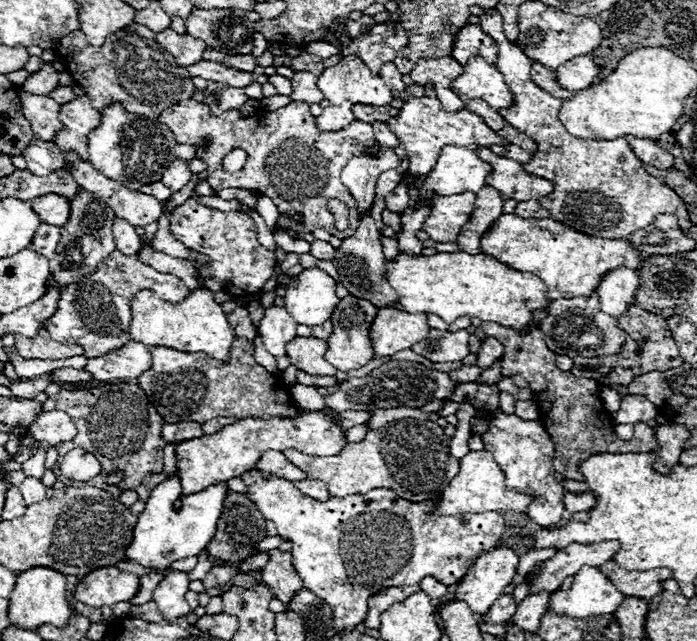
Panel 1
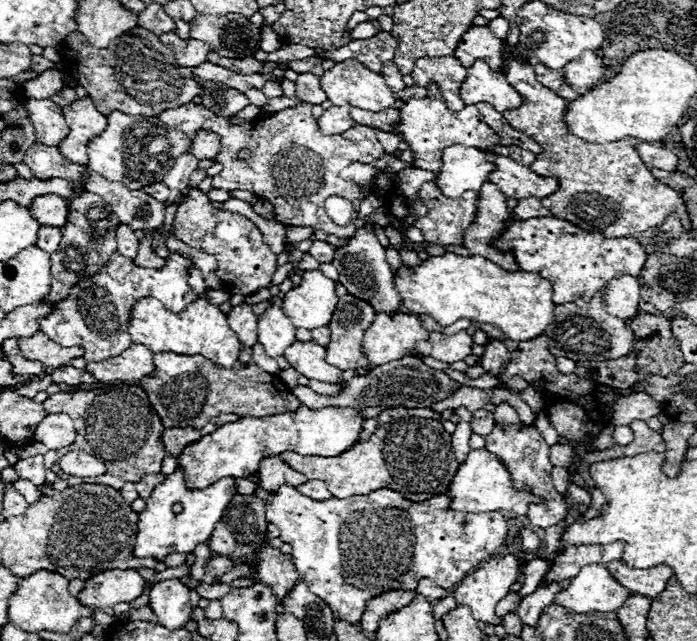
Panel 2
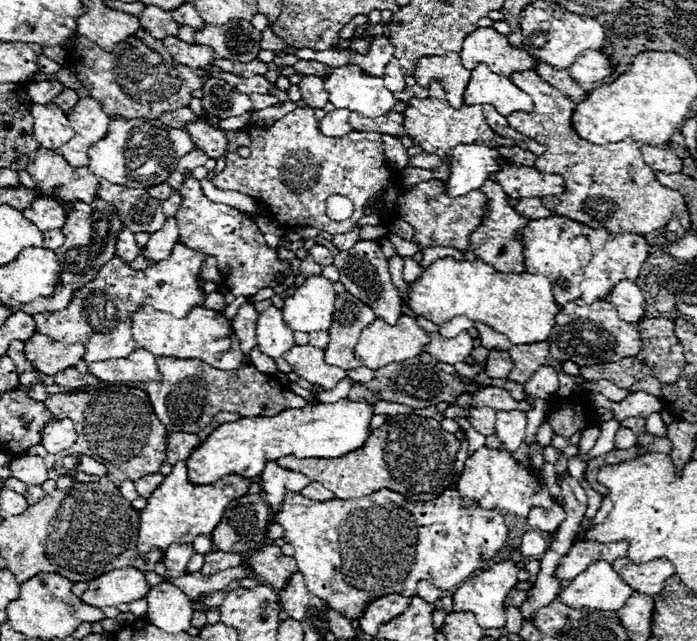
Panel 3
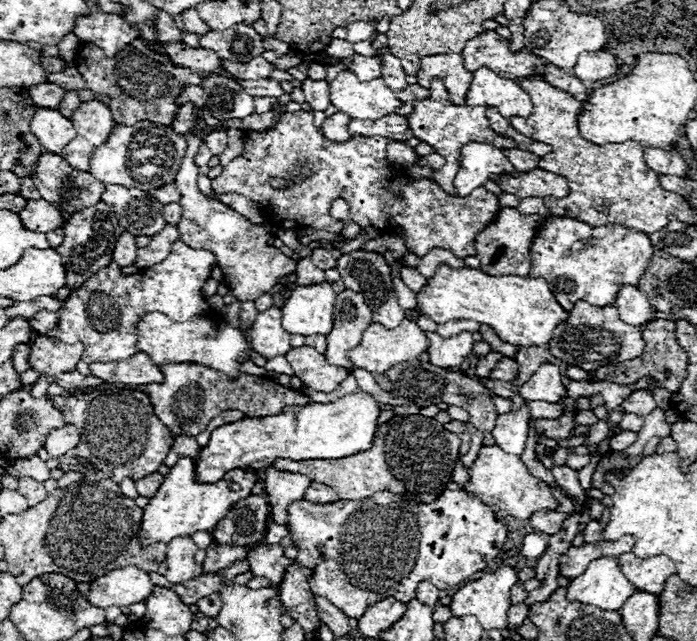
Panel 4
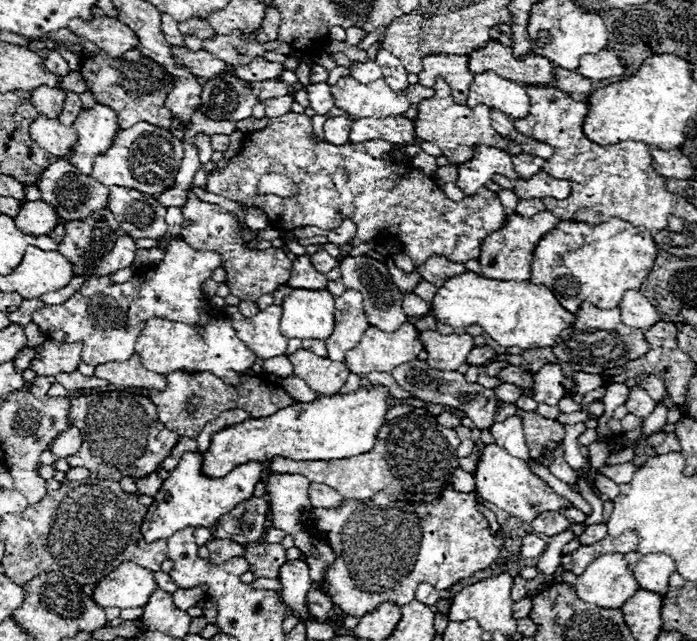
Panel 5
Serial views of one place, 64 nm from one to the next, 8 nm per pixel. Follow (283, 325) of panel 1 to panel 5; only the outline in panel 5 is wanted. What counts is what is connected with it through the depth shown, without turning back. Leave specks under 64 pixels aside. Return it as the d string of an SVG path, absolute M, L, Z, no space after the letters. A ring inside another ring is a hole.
M272 304L270 308L258 312L254 318L244 318L236 306L224 308L226 316L230 316L238 338L262 360L282 356L288 340L280 334L280 316L282 308Z

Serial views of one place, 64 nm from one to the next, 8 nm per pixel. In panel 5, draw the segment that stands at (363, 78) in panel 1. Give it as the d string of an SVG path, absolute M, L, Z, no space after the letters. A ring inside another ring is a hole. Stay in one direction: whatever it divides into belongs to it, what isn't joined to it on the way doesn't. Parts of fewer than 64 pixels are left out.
M352 76L340 78L332 92L336 106L356 118L402 116L412 106L406 96L394 94L382 78L372 84L360 84Z

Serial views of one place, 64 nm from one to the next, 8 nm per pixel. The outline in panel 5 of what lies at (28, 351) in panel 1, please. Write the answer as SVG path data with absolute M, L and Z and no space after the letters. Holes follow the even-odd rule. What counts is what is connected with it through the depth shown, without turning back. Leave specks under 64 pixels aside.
M46 340L36 350L36 358L32 360L32 370L38 376L56 376L60 372L74 372L82 362L82 342L74 344L58 344L56 340Z

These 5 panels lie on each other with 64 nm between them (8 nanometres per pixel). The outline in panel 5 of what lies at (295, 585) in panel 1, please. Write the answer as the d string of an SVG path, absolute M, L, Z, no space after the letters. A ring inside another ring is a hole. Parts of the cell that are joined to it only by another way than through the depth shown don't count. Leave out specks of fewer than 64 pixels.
M260 540L258 544L244 546L244 560L256 578L276 578L280 566L286 562L286 550L282 544L268 544Z

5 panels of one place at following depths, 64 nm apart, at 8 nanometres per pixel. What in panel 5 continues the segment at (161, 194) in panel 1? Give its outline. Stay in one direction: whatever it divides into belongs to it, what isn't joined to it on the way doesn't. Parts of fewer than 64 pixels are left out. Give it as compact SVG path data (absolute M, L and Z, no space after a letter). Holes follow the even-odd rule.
M174 186L174 188L170 188L170 190L166 190L166 192L162 192L162 196L156 196L156 200L164 206L164 208L170 208L170 206L184 206L186 204L186 192L182 190L182 188L178 188L178 186Z

